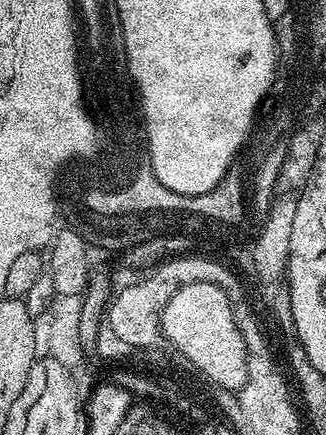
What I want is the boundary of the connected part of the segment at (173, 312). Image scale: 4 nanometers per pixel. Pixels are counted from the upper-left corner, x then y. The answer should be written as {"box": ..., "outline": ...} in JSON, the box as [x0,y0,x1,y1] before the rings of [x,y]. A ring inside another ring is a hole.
{"box":[161,282,246,384],"outline":[[[209,282],[181,286],[165,306],[161,332],[175,344],[180,357],[195,360],[222,384],[239,384],[246,380],[245,342],[235,321],[235,309],[227,292]]]}

